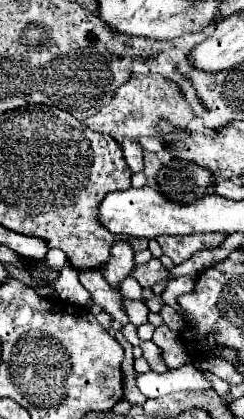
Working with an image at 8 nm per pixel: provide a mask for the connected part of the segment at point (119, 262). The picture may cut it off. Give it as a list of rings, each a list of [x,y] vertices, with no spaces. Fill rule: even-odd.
[[[117,241],[111,247],[111,259],[105,265],[103,277],[115,289],[117,283],[123,281],[127,277],[127,273],[133,269],[133,265],[135,265],[135,251],[133,251],[133,247],[129,247],[127,241]]]

